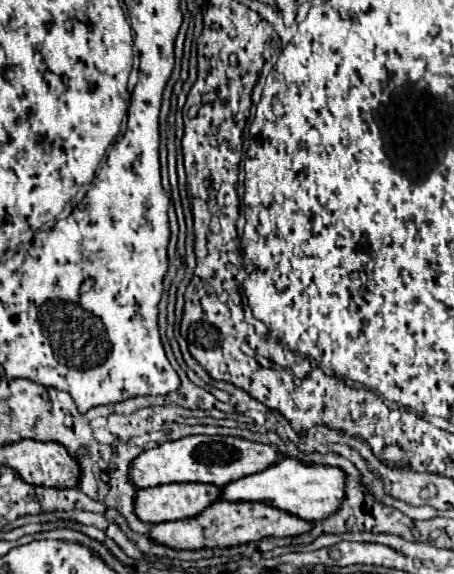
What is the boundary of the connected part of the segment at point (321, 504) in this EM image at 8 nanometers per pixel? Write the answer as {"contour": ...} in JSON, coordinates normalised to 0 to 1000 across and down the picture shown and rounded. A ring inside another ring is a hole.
{"contour":[[[623,796],[606,810],[509,838],[487,848],[482,869],[491,873],[575,873],[597,883],[623,887],[641,897],[654,897],[667,908],[703,908],[711,897],[729,897],[738,883],[747,883],[747,869],[756,869],[760,848],[760,824],[742,814],[725,810],[663,810],[650,800]]]}

